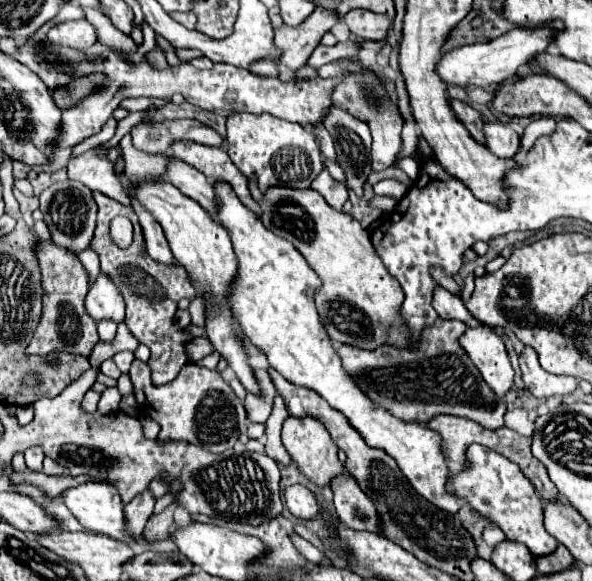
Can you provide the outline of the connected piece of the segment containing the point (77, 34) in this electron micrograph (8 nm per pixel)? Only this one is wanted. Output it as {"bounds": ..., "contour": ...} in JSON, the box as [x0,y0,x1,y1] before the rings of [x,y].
{"bounds":[49,19,97,51],"contour":[[[77,19],[77,21],[57,23],[55,27],[51,27],[49,39],[53,43],[85,51],[85,49],[89,49],[91,45],[97,43],[97,31],[89,21]]]}

